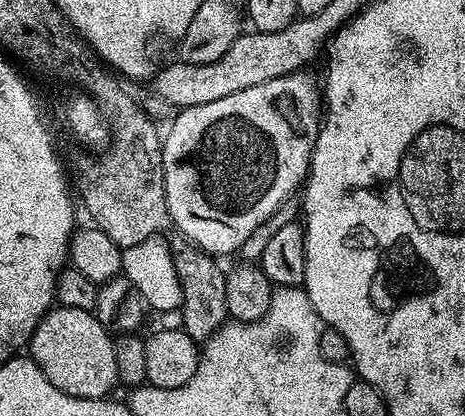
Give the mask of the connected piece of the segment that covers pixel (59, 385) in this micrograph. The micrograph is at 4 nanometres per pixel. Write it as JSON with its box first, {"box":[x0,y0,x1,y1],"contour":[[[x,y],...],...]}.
{"box":[27,306,118,399],"contour":[[[54,306],[34,329],[33,337],[27,344],[27,351],[37,362],[39,369],[43,369],[47,381],[55,385],[55,389],[63,389],[63,393],[76,399],[104,399],[110,394],[109,390],[113,386],[118,386],[115,339],[110,331],[99,322],[93,311]]]}

